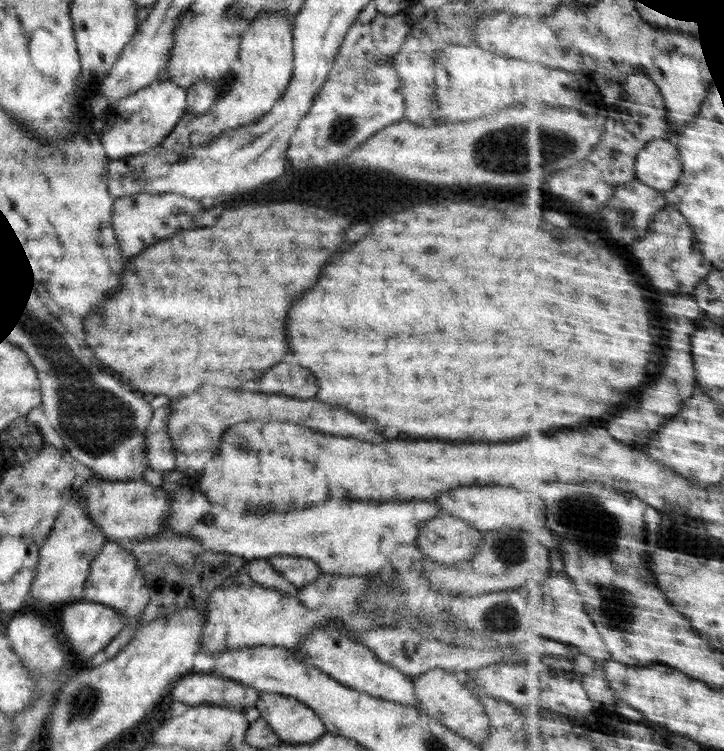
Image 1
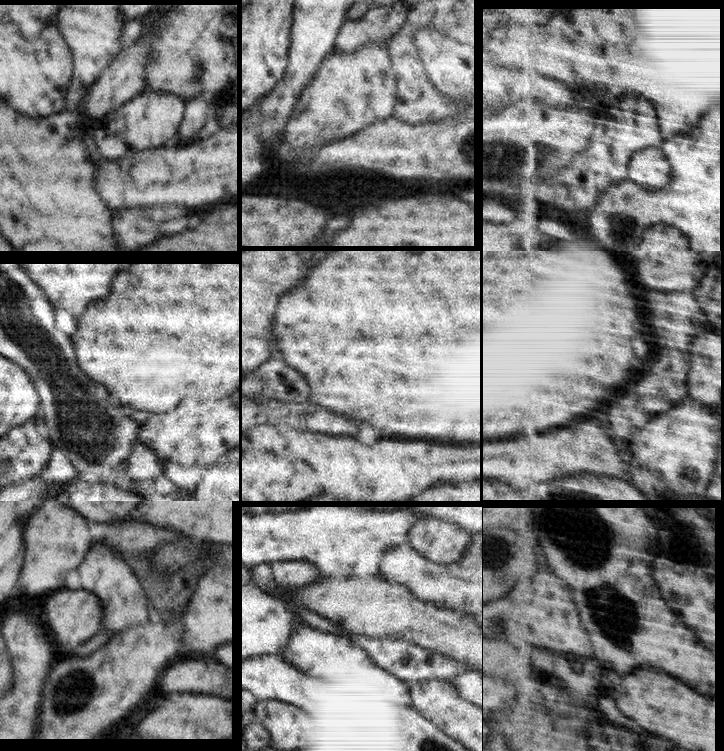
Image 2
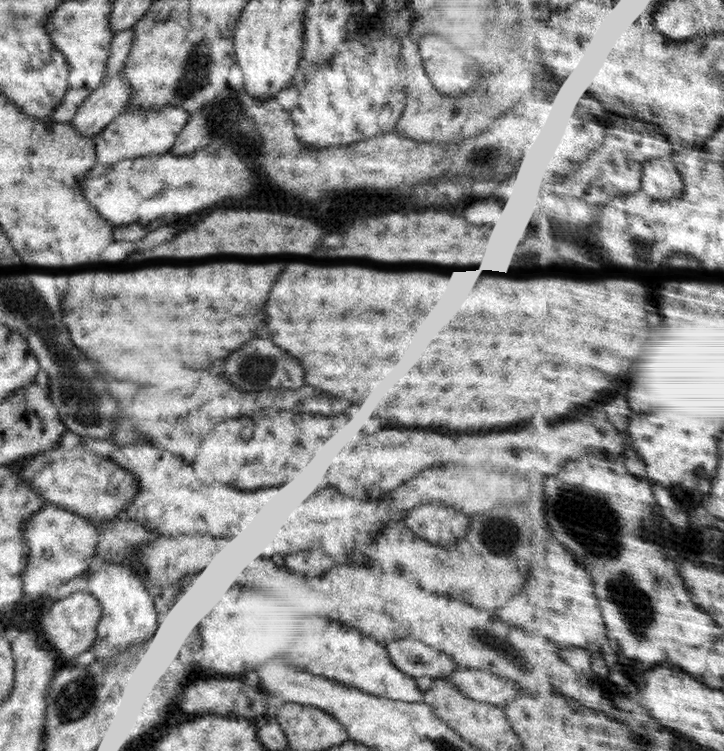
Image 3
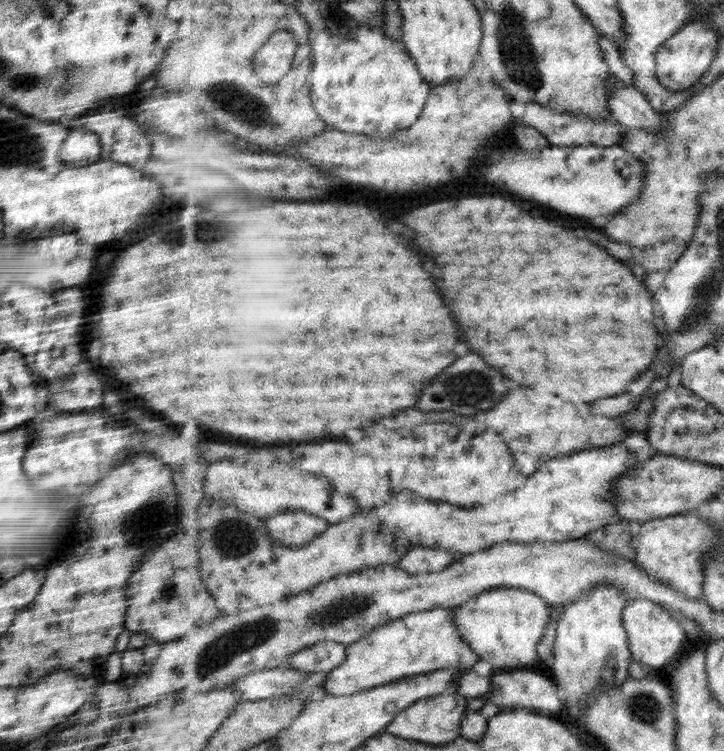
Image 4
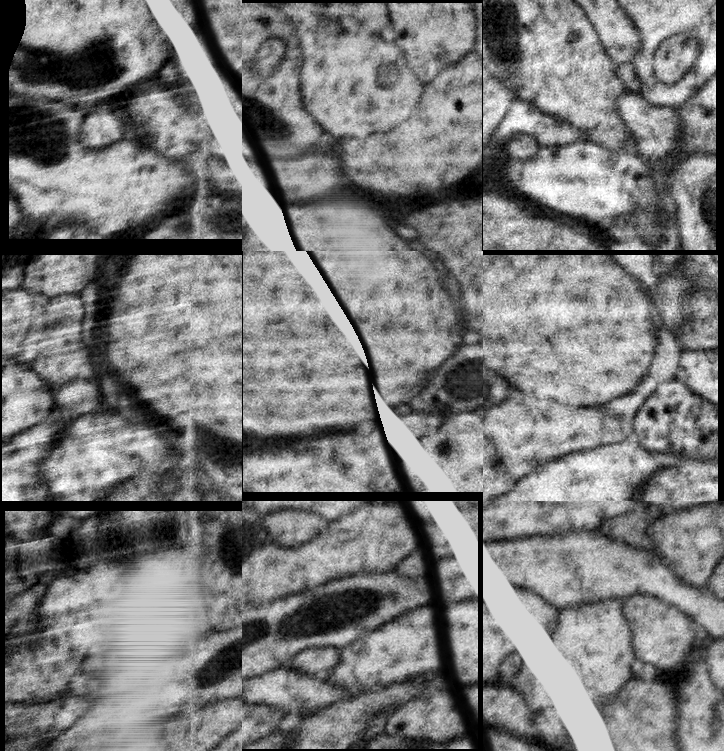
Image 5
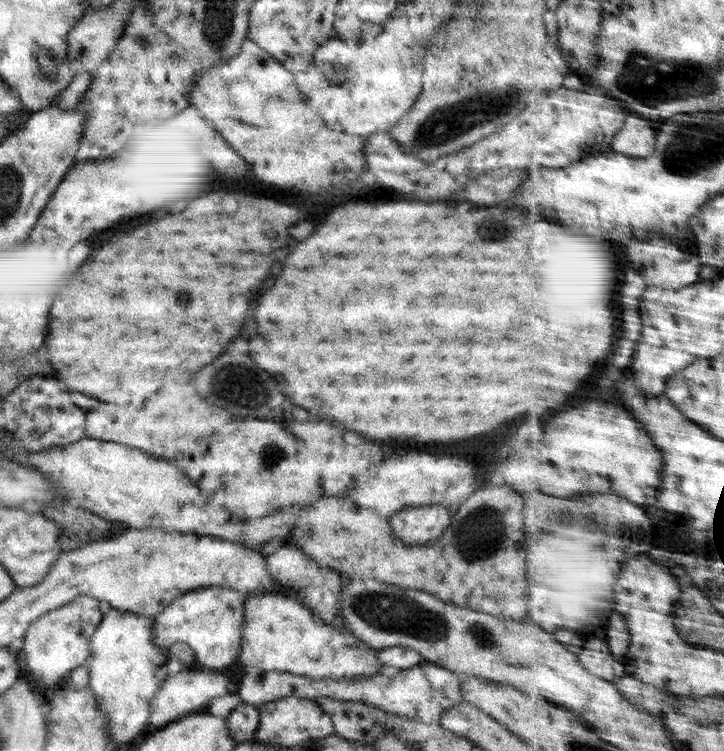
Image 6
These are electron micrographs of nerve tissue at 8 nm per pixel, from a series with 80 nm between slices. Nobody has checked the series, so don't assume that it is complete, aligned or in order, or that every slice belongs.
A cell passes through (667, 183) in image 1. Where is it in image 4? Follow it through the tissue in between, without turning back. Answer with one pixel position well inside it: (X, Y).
(80, 150)

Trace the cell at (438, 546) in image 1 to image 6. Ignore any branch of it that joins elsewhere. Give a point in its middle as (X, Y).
(422, 524)

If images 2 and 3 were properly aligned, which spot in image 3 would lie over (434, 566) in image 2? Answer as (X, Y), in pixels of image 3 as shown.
(440, 555)

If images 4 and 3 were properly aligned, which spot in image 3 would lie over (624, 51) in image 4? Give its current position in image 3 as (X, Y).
(95, 63)

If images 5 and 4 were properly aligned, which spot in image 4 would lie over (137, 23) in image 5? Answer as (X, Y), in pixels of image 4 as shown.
(118, 37)

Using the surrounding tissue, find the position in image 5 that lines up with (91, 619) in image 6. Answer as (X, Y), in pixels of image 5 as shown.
(633, 615)

